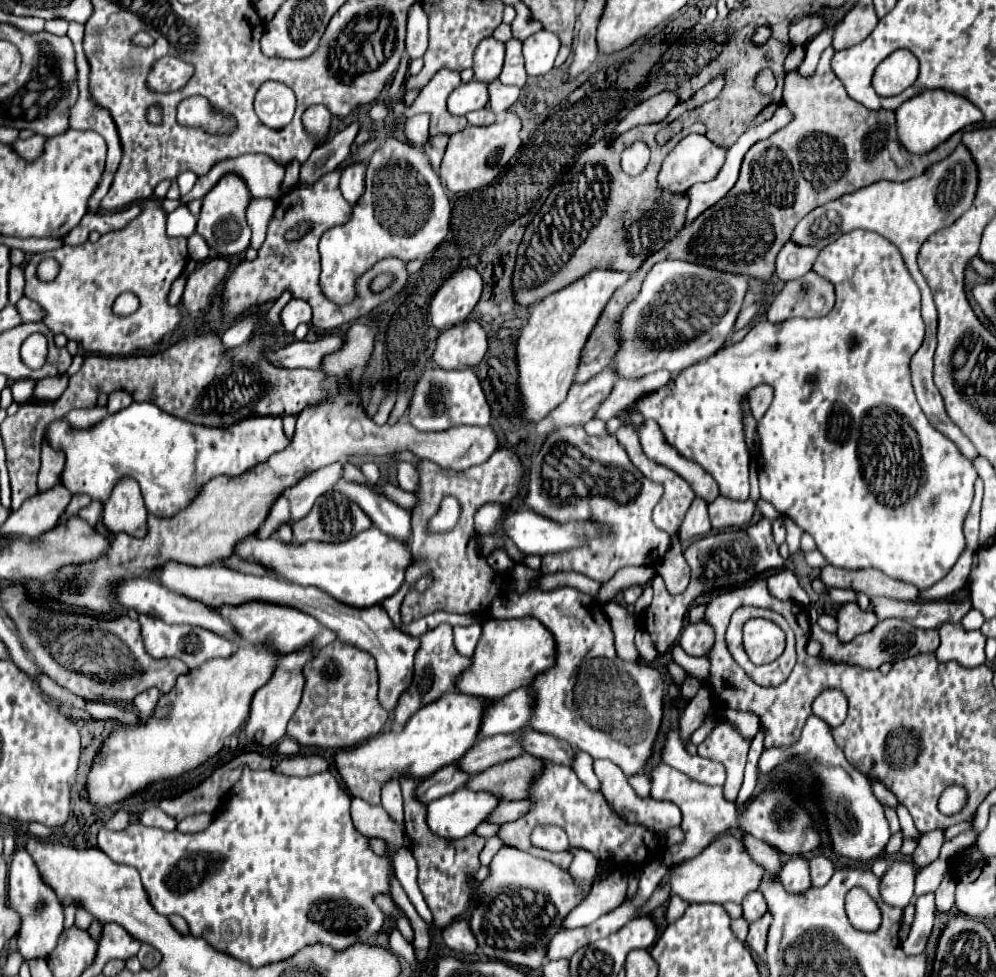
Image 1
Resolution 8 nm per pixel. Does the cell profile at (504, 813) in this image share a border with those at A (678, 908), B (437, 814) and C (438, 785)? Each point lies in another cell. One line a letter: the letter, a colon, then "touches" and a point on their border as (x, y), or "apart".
A: apart
B: touches (494, 810)
C: apart

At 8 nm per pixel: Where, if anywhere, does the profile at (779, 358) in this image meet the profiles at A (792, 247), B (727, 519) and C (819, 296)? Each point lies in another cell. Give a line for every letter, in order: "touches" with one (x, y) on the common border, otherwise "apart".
A: touches (816, 258)
B: touches (733, 499)
C: touches (813, 317)

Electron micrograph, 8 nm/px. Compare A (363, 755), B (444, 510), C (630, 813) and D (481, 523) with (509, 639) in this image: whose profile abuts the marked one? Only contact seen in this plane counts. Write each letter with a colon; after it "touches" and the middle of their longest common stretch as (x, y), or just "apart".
A: touches (473, 696)
B: apart
C: apart
D: apart

